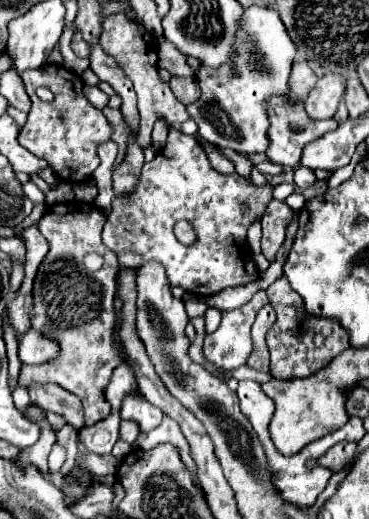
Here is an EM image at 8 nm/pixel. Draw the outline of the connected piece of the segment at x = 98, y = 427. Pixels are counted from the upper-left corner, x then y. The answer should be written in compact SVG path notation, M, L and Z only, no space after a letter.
M110 412L104 420L96 422L94 426L86 426L80 432L82 442L94 454L108 454L112 452L114 442L118 440L118 426L120 426L120 412Z

